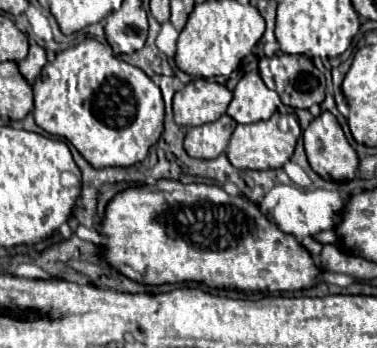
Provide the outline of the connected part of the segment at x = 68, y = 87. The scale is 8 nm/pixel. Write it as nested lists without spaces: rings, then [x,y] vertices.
[[[87,38],[59,52],[57,58],[49,62],[43,68],[41,76],[35,80],[33,92],[33,114],[37,126],[41,126],[53,136],[69,140],[93,168],[133,166],[145,160],[149,148],[159,140],[163,132],[163,98],[159,86],[141,68],[135,68],[113,56],[111,48],[107,44],[97,42],[95,38]]]

